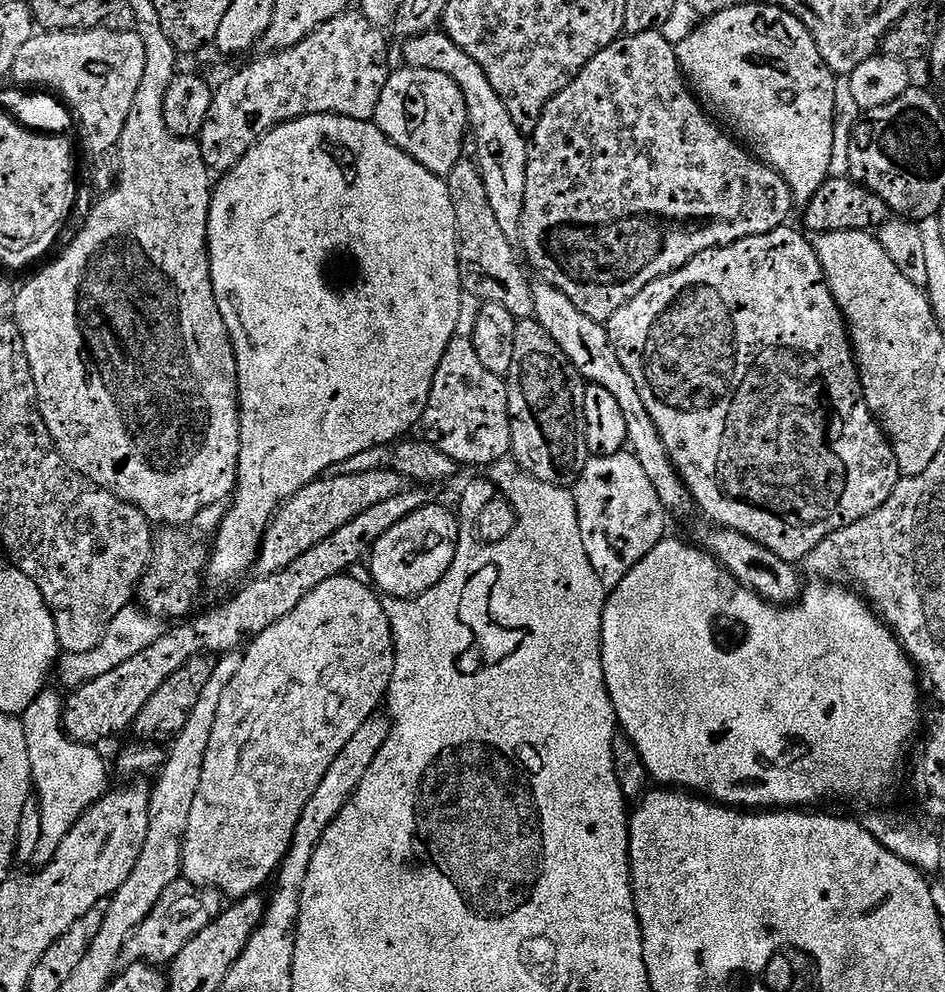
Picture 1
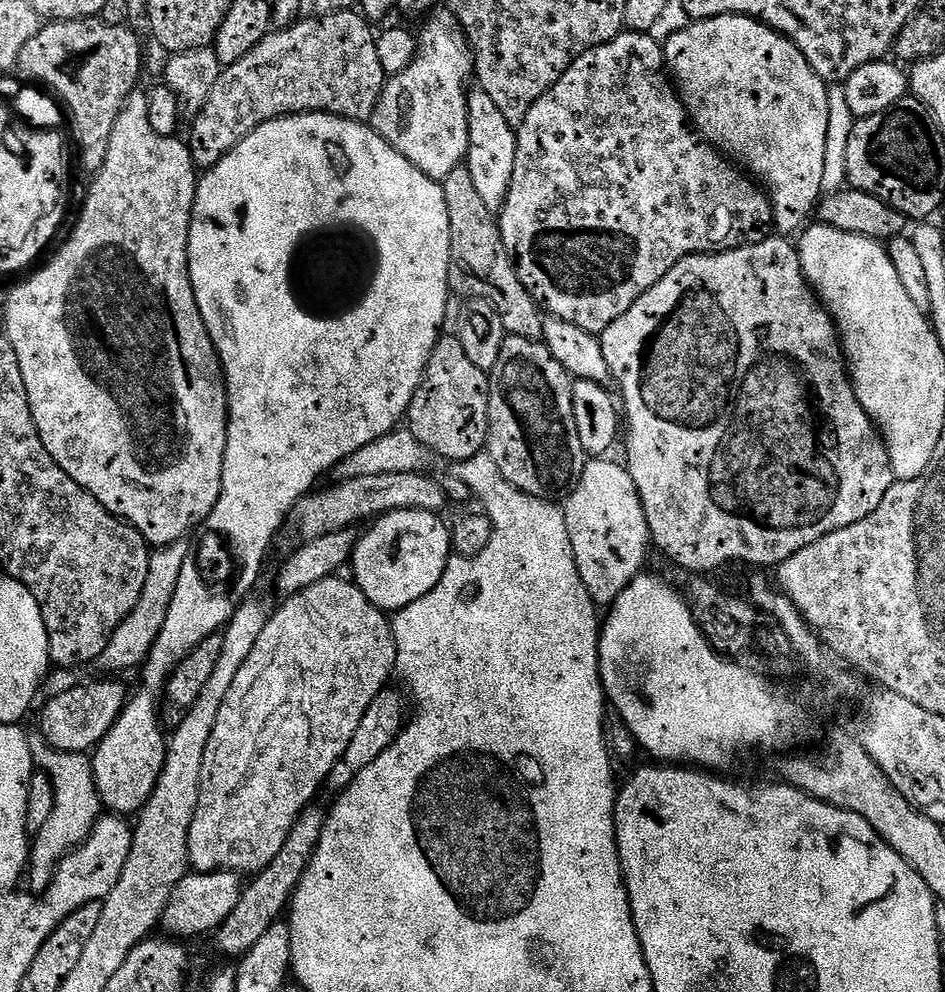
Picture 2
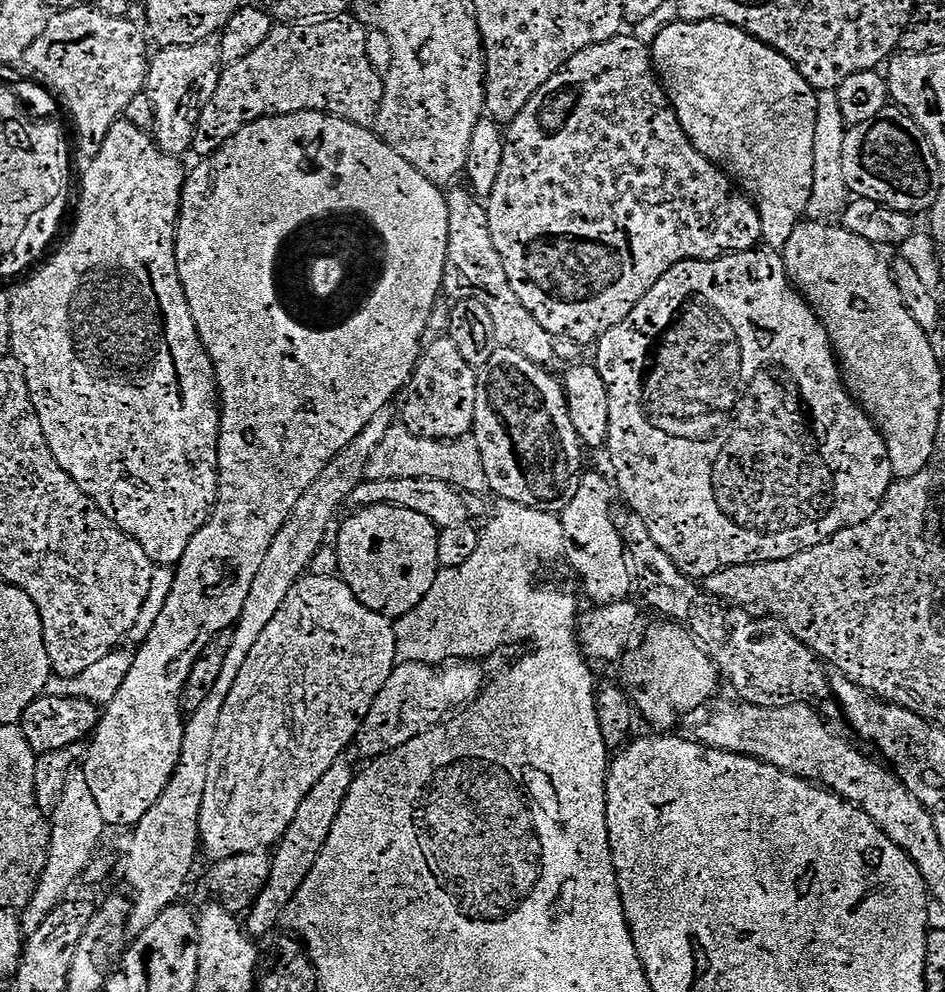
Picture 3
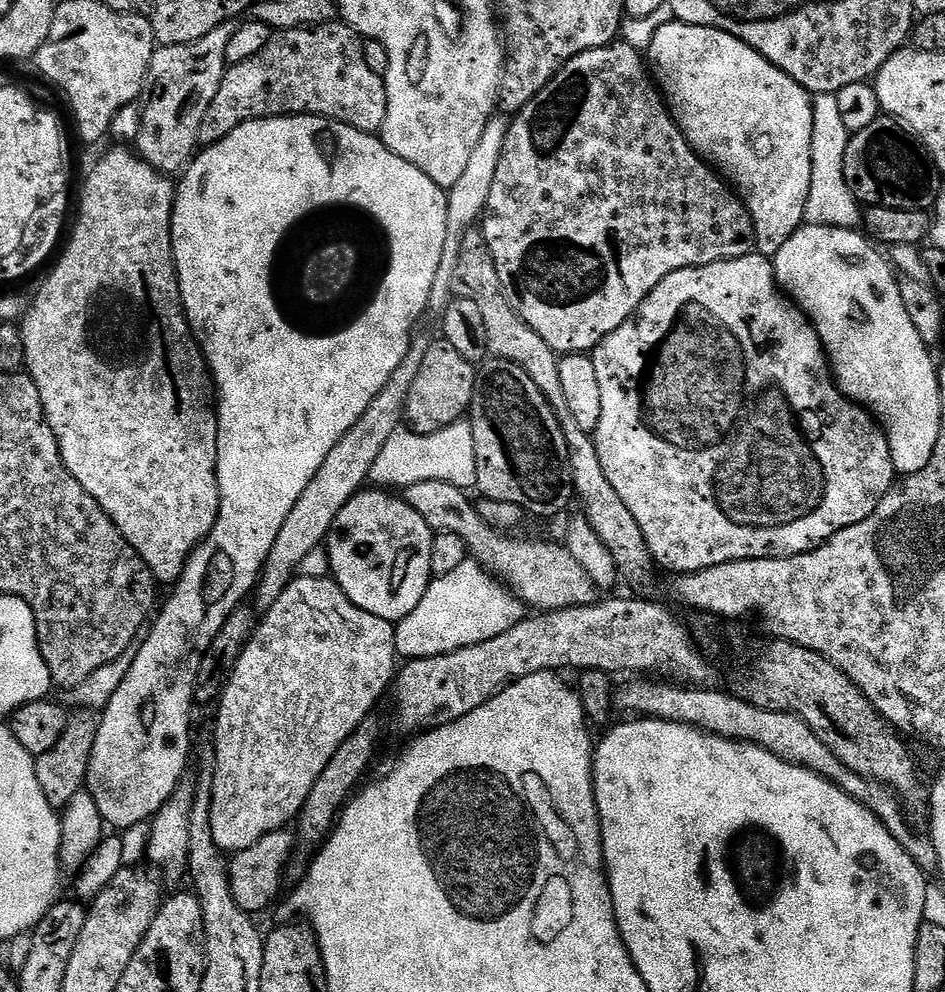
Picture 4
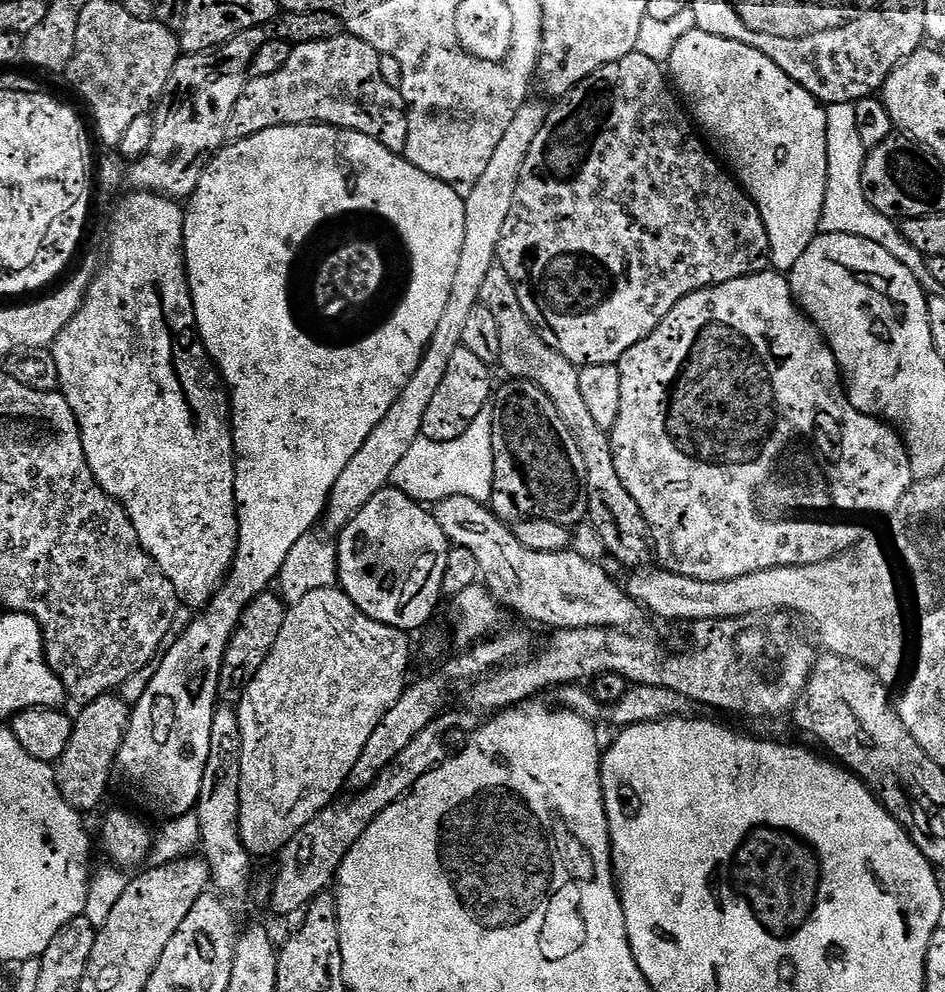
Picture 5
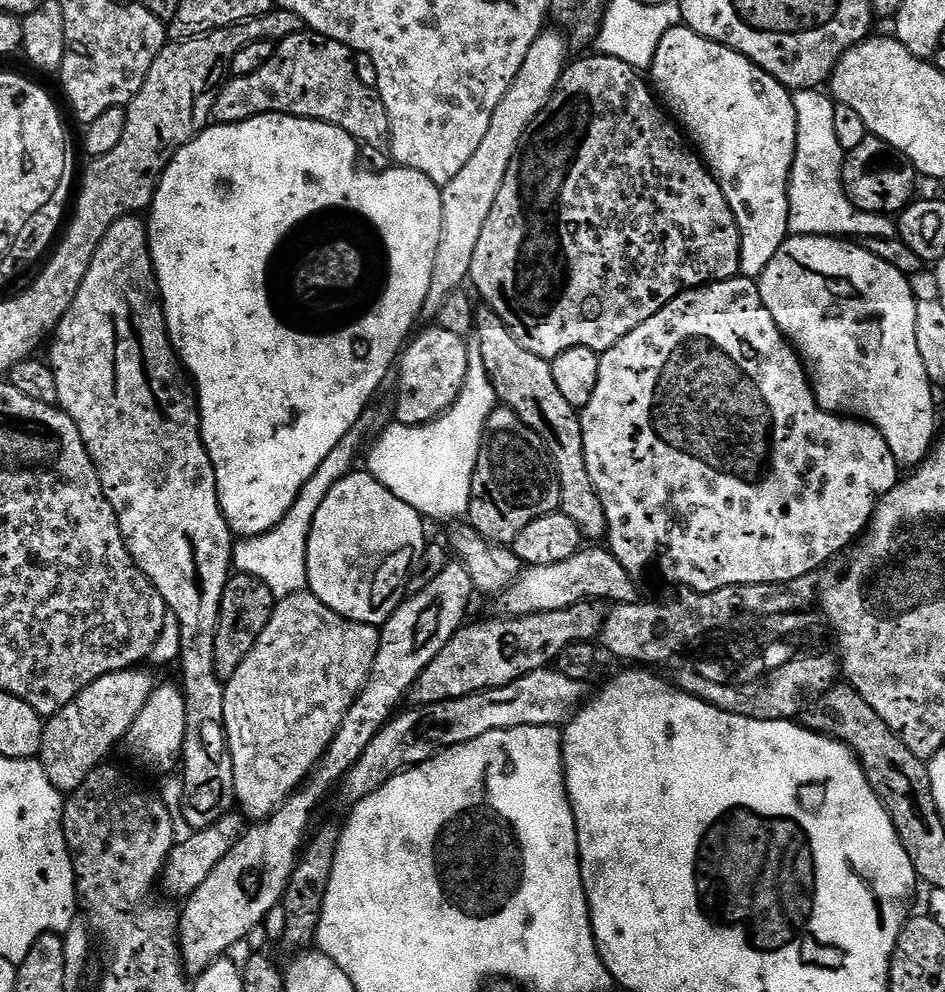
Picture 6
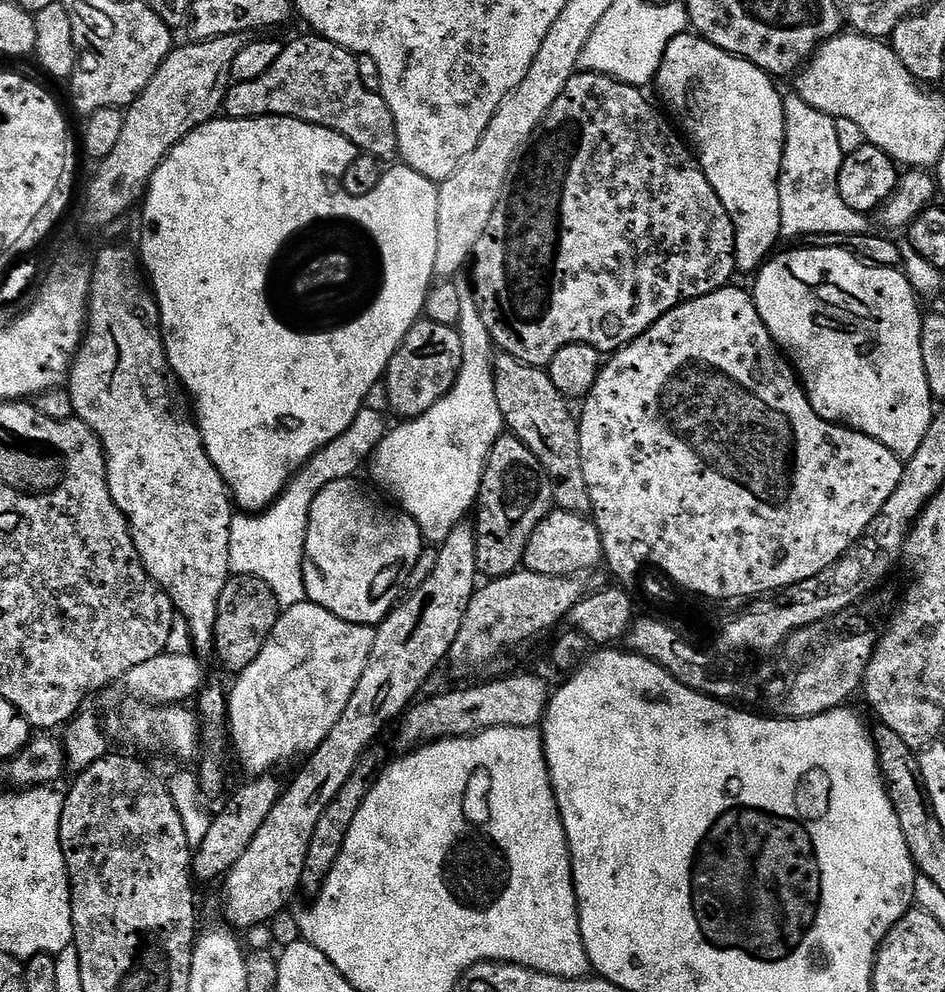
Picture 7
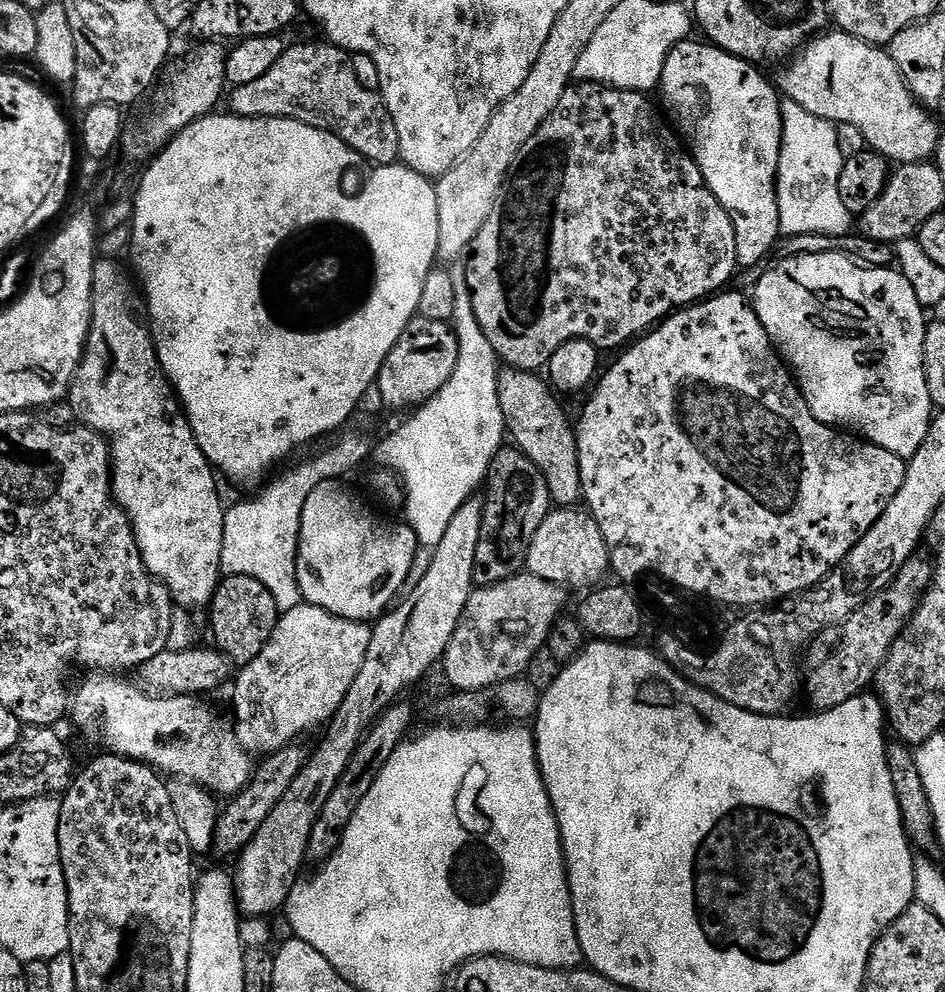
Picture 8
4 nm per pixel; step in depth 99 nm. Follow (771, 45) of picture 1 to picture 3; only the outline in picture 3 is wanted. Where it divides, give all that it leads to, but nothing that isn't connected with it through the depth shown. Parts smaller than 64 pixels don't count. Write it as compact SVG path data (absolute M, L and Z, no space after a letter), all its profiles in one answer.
M693 20L691 22L675 22L668 24L656 36L656 41L651 41L652 67L660 81L664 85L664 92L668 95L672 109L676 112L678 122L686 134L686 138L715 168L721 168L729 176L733 185L743 192L749 200L755 204L758 210L758 218L762 222L761 241L767 247L783 250L786 242L790 242L790 234L805 219L807 203L810 202L810 194L814 190L814 132L815 120L818 118L817 91L798 74L798 70L792 64L790 58L786 58L778 50L770 45L762 43L757 36L744 32L738 26L726 24L722 20Z

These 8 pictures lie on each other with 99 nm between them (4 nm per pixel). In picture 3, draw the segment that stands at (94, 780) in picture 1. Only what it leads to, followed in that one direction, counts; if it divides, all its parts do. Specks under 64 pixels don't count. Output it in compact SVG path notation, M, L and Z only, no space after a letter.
M73 770L68 774L66 790L62 790L62 802L50 814L48 829L48 857L46 866L40 875L40 885L34 890L27 908L23 909L20 921L20 935L27 938L38 931L38 926L46 922L46 918L59 904L64 903L72 883L79 876L83 877L88 865L97 855L96 847L106 833L106 825L98 810L98 802L94 802L94 794L90 791L83 771Z

